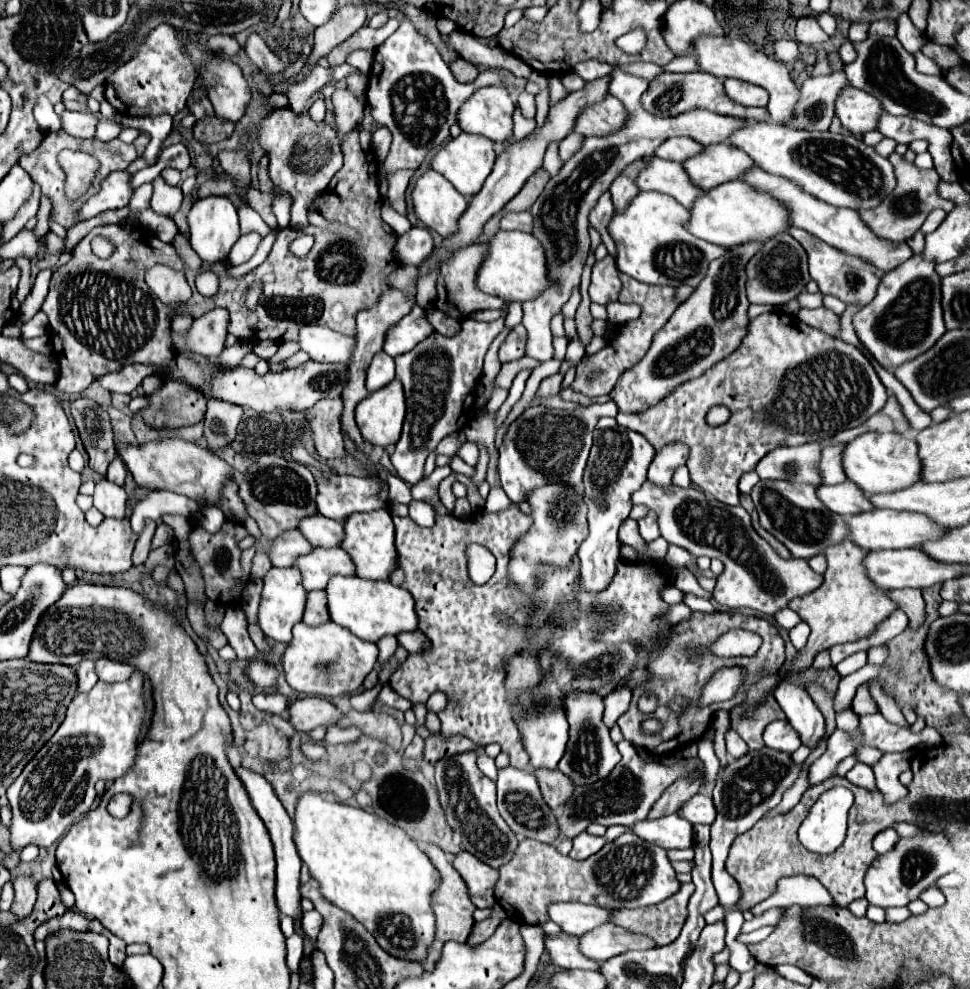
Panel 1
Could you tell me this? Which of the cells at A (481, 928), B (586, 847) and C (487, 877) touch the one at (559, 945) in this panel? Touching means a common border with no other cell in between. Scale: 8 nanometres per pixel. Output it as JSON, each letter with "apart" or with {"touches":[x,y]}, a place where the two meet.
{"A":"apart","B":"apart","C":"apart"}

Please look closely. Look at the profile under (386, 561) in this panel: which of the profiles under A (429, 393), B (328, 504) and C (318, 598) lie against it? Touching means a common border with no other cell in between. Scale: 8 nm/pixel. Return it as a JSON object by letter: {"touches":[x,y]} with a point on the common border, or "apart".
{"A":"apart","B":{"touches":[365,511]},"C":"apart"}

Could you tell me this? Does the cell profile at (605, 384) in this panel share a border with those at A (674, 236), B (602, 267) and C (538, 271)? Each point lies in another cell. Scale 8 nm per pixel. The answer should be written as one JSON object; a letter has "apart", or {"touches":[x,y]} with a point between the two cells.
{"A":{"touches":[644,282]},"B":{"touches":[620,285]},"C":"apart"}

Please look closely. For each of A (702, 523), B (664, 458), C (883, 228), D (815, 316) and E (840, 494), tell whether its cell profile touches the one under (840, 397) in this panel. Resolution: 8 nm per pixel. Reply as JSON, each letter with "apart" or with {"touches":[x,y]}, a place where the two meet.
{"A":{"touches":[715,497]},"B":{"touches":[678,442]},"C":"apart","D":{"touches":[815,327]},"E":"apart"}

